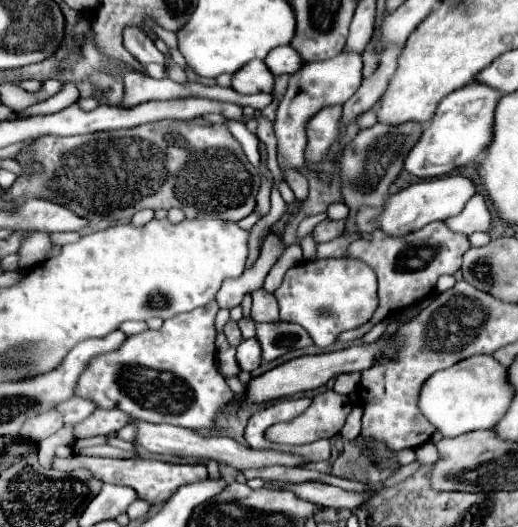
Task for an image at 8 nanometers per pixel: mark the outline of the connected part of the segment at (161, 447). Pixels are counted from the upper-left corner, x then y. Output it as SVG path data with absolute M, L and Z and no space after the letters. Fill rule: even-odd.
M132 421L138 427L136 443L146 447L152 453L168 453L168 455L194 455L194 457L204 457L204 459L216 459L220 463L232 465L240 471L244 469L264 469L272 465L284 465L284 467L306 467L308 459L302 455L292 455L292 453L282 453L274 449L250 449L238 445L230 437L202 437L194 433L192 429L182 429L174 425L150 425L146 421Z

